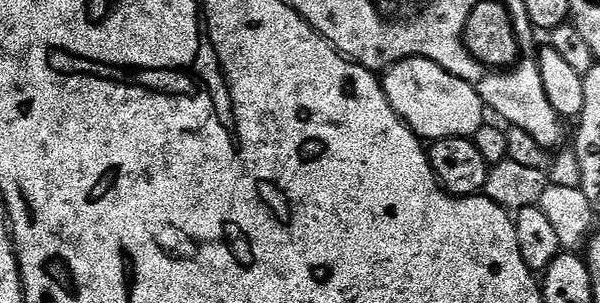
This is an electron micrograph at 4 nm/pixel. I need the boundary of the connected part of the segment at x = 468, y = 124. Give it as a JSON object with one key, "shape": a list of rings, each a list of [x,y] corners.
{"shape":[[[405,58],[391,66],[381,75],[380,81],[384,92],[388,96],[388,104],[392,104],[394,111],[405,120],[406,127],[423,140],[436,138],[473,138],[479,128],[487,121],[488,107],[481,96],[464,80],[452,76],[440,64],[427,58]]]}

